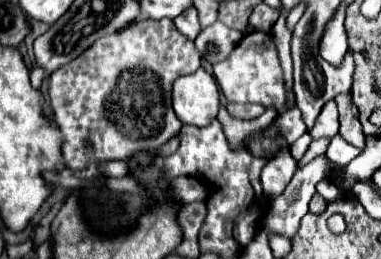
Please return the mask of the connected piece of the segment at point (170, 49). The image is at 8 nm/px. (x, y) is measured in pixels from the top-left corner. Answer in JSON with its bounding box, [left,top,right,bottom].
[49,20,201,170]

